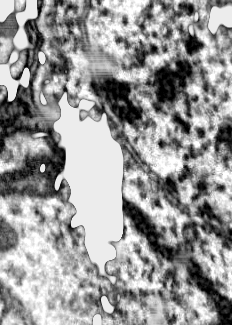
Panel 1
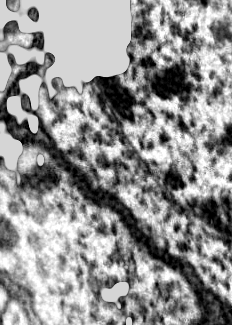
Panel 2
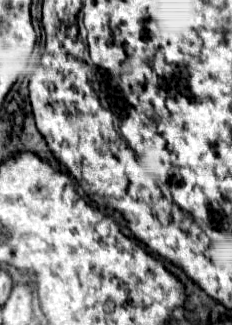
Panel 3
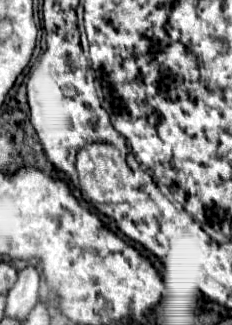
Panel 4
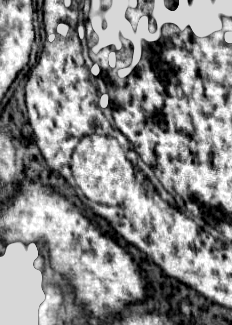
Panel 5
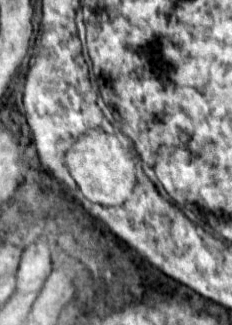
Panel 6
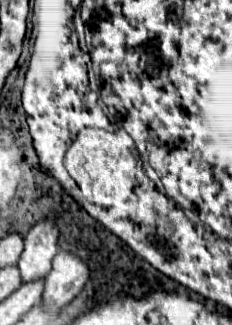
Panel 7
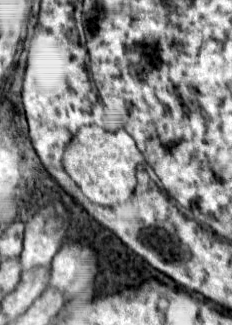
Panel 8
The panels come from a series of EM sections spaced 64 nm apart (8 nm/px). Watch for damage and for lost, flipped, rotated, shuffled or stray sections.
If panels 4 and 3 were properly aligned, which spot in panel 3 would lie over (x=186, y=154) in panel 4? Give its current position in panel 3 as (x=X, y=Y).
(x=186, y=154)

